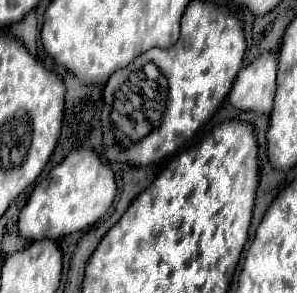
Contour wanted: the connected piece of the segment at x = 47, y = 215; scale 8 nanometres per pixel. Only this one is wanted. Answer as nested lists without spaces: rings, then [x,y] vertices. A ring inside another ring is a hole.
[[[77,148],[69,152],[63,162],[57,164],[49,172],[49,176],[35,186],[19,214],[19,234],[27,240],[57,240],[67,234],[79,232],[97,222],[111,208],[115,194],[117,184],[113,170],[105,166],[91,148]]]

